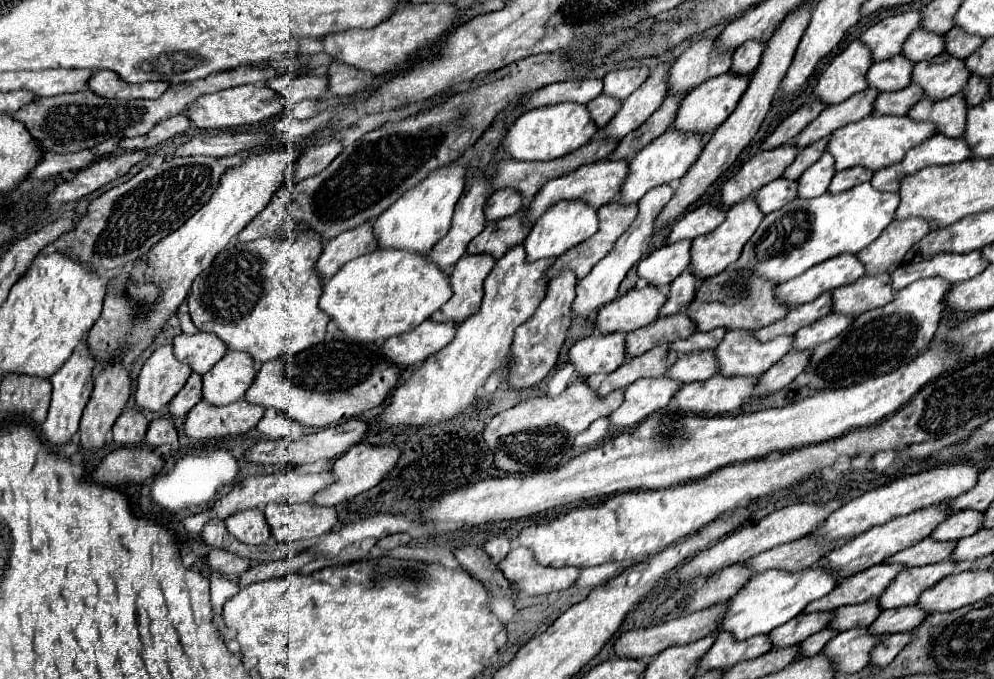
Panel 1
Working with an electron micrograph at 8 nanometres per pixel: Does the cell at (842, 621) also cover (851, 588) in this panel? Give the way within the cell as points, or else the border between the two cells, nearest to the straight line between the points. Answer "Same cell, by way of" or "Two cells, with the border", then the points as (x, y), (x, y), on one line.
Two cells, with the border (835, 610), (845, 605), (856, 605), (860, 602), (871, 600), (872, 598), (878, 598)

